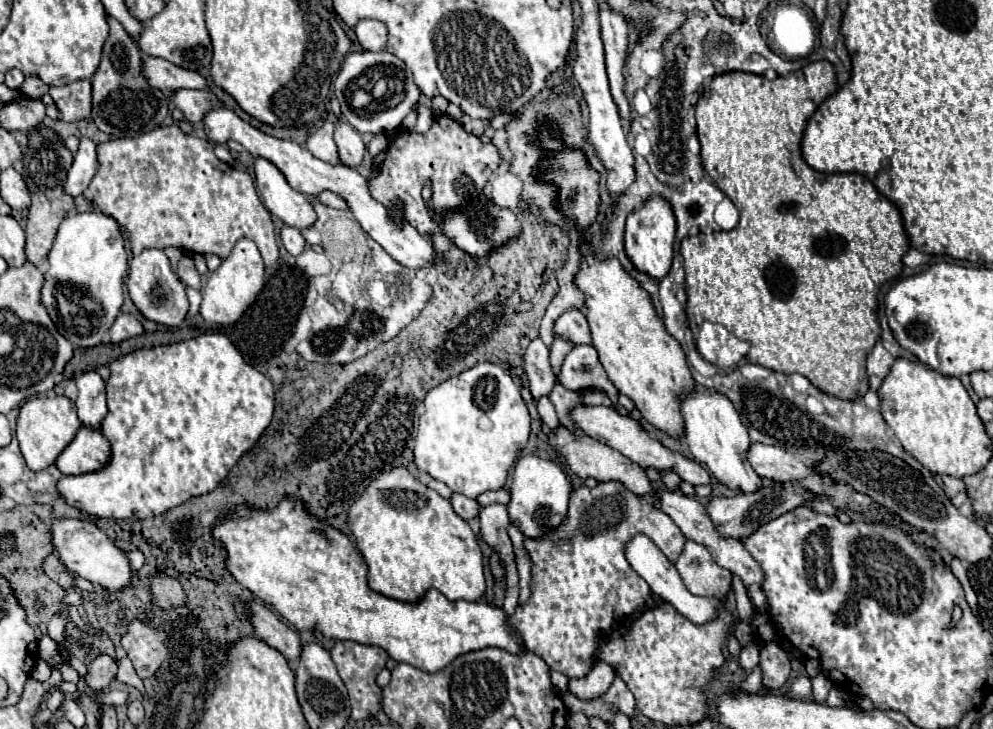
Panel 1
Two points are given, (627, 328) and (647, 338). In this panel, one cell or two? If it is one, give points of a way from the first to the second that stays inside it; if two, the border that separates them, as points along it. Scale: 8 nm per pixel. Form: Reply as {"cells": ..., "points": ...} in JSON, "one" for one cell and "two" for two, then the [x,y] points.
{"cells":"one","points":[[638,332]]}

